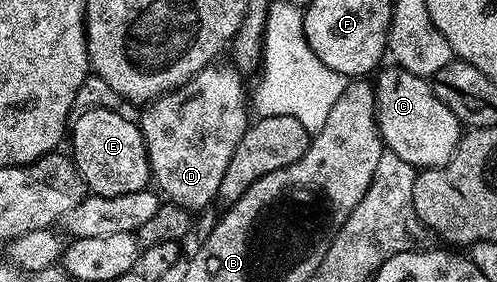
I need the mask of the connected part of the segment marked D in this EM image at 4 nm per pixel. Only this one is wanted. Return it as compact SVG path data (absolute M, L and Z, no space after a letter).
M219 63L206 64L196 76L181 86L150 101L140 111L144 112L137 116L143 140L147 143L154 187L170 203L181 206L192 214L198 214L202 208L216 203L215 195L221 186L221 178L225 178L225 166L229 166L229 158L233 158L233 150L237 150L237 142L241 142L249 123L249 92L248 89L247 92L243 89L244 73L234 63Z

